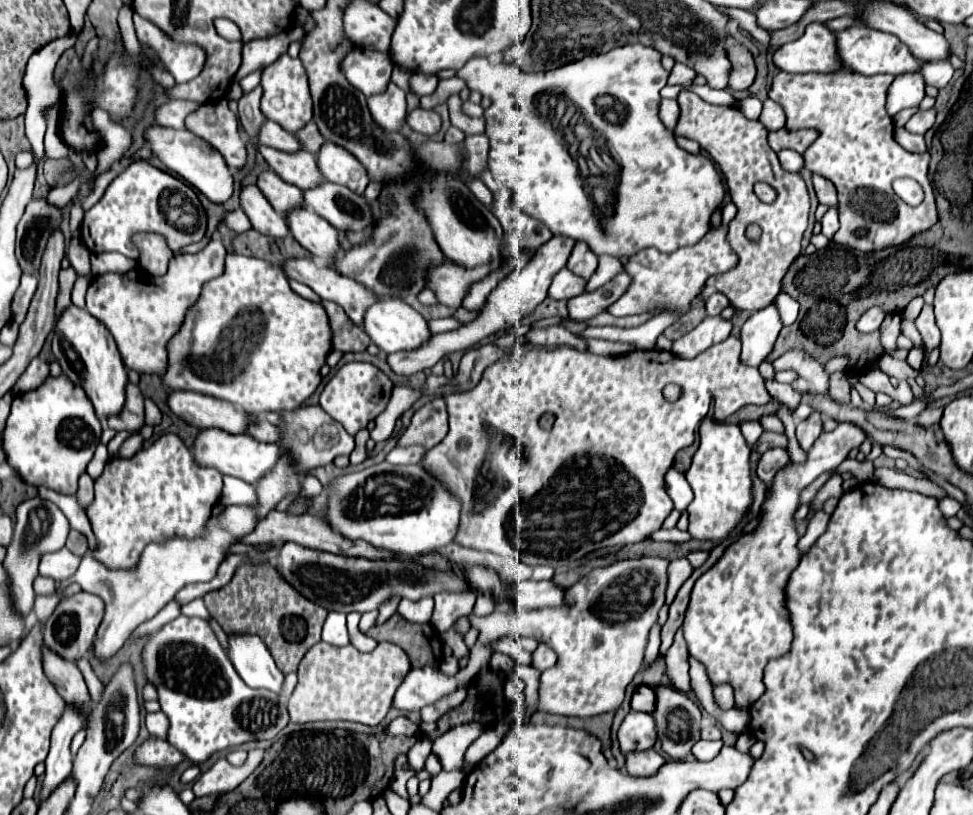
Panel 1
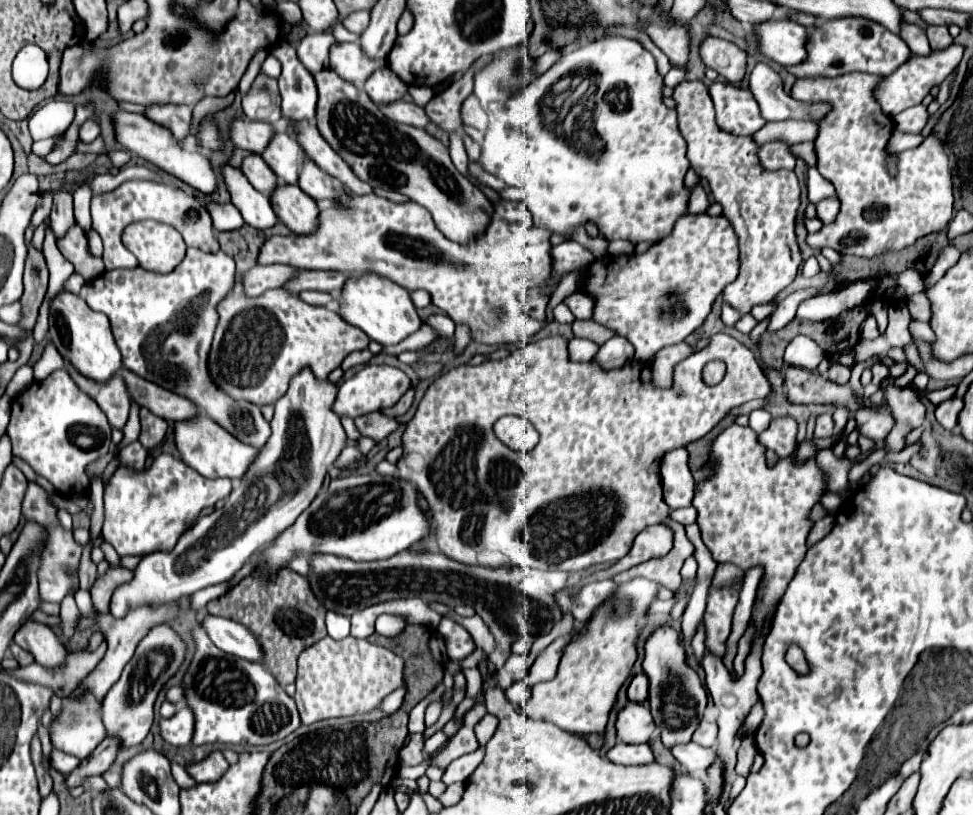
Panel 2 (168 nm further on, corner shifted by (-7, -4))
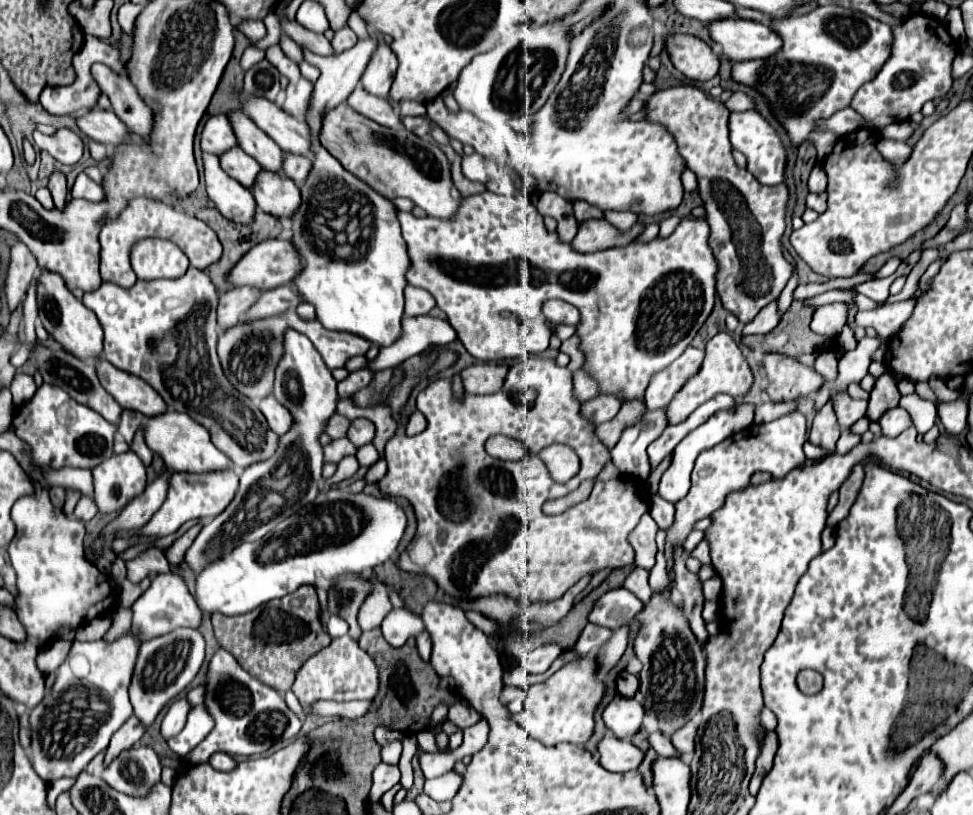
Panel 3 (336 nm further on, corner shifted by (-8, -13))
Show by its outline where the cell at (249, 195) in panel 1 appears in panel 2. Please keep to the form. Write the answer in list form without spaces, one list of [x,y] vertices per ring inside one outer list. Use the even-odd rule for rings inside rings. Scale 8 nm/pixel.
[[[223,165],[221,175],[225,181],[227,193],[231,197],[231,203],[239,209],[239,213],[247,225],[251,225],[255,229],[269,229],[279,221],[277,215],[273,213],[271,199],[267,195],[259,193],[245,179],[245,175],[239,169],[235,169],[231,165]]]

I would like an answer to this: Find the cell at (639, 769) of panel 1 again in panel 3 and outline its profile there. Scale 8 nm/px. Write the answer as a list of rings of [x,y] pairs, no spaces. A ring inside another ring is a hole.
[[[612,734],[604,736],[604,740],[598,744],[598,750],[600,764],[610,772],[636,770],[644,760],[644,752],[640,748],[636,748],[630,740],[618,740]]]

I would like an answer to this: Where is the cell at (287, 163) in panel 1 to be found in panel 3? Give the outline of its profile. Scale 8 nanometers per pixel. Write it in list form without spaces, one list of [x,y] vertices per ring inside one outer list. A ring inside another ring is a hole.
[[[232,112],[228,118],[234,126],[240,148],[246,154],[250,154],[252,158],[256,158],[264,170],[280,174],[282,162],[284,162],[284,156],[286,156],[284,150],[266,132],[262,132],[254,124],[254,120],[250,116],[246,116],[244,112]]]

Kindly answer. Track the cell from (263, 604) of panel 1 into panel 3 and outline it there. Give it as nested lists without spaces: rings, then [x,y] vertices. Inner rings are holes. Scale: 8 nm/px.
[[[300,586],[294,594],[270,600],[246,614],[224,616],[214,612],[212,626],[220,646],[228,650],[246,672],[282,694],[292,688],[298,668],[332,642],[320,622],[320,602],[314,586]]]

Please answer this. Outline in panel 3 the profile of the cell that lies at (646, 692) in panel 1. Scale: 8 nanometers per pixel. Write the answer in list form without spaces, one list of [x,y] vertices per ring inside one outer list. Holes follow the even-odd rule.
[[[622,672],[620,678],[618,678],[618,692],[624,696],[624,698],[630,698],[638,692],[638,678],[628,674],[628,672]]]

